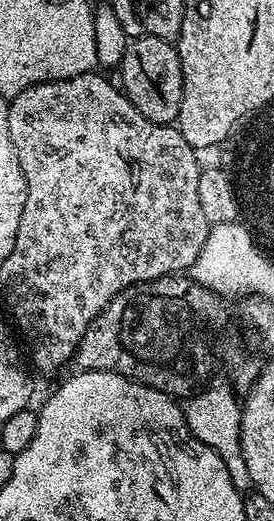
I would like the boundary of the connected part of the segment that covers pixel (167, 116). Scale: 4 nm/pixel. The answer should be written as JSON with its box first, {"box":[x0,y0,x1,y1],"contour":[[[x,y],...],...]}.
{"box":[121,36,183,125],"contour":[[[152,36],[132,39],[123,55],[121,71],[123,91],[149,122],[174,125],[178,121],[183,101],[183,71],[178,47],[172,41]]]}

